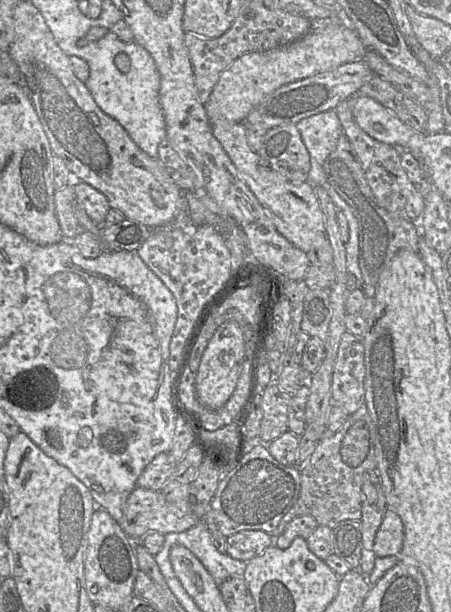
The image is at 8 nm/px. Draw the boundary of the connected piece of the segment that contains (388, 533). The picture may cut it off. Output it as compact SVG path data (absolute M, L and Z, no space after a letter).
M387 508L382 523L375 535L373 552L377 557L399 556L404 537L401 518Z

